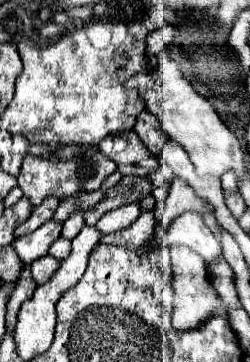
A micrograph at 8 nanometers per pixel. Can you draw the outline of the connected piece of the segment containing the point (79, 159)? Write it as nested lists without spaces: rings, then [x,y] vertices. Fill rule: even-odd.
[[[89,144],[89,146],[81,146],[81,150],[71,160],[59,160],[57,156],[41,156],[41,158],[27,156],[17,176],[17,186],[23,190],[23,194],[31,200],[33,206],[39,206],[47,196],[55,196],[63,200],[81,190],[85,192],[97,190],[101,182],[115,170],[117,170],[117,164],[111,162],[107,156],[103,156],[97,146]]]

